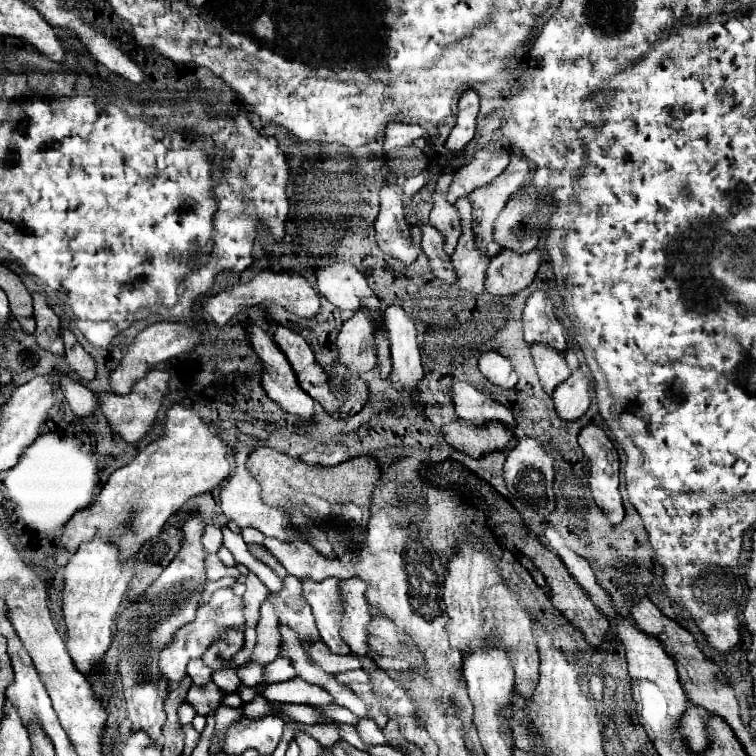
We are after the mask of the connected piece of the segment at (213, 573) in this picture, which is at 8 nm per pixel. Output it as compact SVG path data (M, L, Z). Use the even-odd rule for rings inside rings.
M208 554L206 556L206 576L208 580L220 580L224 576L240 576L240 570L236 566L222 564L216 554Z

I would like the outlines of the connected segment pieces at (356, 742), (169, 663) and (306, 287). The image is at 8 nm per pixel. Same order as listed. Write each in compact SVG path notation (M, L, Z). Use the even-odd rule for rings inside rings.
M338 724L338 730L340 730L340 738L346 740L348 744L352 744L354 748L358 748L358 750L368 750L368 748L370 748L368 744L364 744L364 742L360 740L360 736L358 736L356 730L354 730L354 726L350 726L350 724Z
M230 588L219 589L214 592L212 600L208 604L200 604L196 620L182 626L174 640L162 650L160 654L160 670L164 672L168 682L180 682L186 676L186 666L190 660L194 658L202 658L202 654L206 652L206 648L218 640L220 632L228 630L228 628L242 628L242 620L244 620L244 604L242 598L238 598Z
M262 270L254 280L246 282L246 284L236 284L230 286L228 290L206 298L204 302L204 312L218 324L224 326L232 316L252 308L252 306L260 306L264 302L274 302L276 306L286 308L288 312L300 316L300 318L314 318L320 310L320 294L308 284L308 280L296 272L270 272L270 270Z

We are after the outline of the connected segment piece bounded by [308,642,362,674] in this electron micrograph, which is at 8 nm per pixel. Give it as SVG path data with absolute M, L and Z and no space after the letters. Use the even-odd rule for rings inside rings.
M322 642L310 644L308 652L310 652L310 660L314 660L314 664L318 664L320 668L324 668L324 672L338 674L338 672L362 668L362 662L360 662L358 656L354 656L354 654L348 654L348 656L332 654Z

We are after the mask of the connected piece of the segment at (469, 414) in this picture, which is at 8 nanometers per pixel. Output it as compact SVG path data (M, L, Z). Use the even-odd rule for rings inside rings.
M466 382L452 384L452 400L456 404L456 414L474 426L484 426L486 422L500 422L510 430L516 428L514 416L506 406L494 402Z

